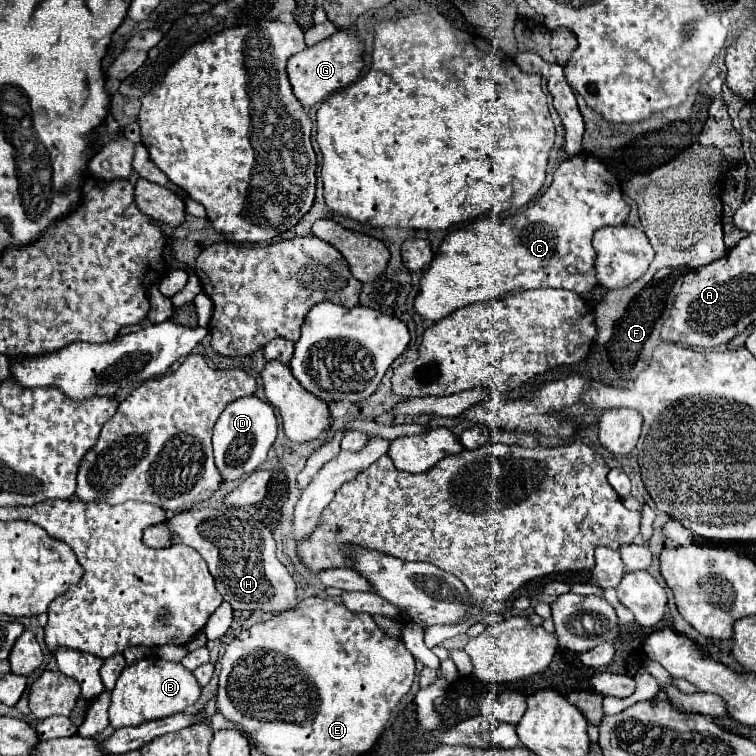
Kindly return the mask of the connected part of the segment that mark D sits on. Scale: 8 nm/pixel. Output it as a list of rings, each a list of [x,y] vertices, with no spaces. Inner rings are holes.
[[[254,394],[230,402],[220,414],[214,426],[214,438],[212,438],[214,458],[218,464],[218,470],[222,472],[222,478],[238,480],[258,470],[258,466],[266,460],[266,454],[274,444],[276,430],[278,430],[278,420],[276,420],[274,408],[268,402],[262,402]]]

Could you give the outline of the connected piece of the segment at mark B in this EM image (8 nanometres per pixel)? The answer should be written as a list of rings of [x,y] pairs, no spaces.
[[[142,658],[134,666],[126,666],[116,680],[110,704],[110,726],[138,726],[142,722],[160,720],[182,712],[186,706],[194,704],[200,696],[200,686],[190,670],[182,664],[166,662],[160,658]]]

